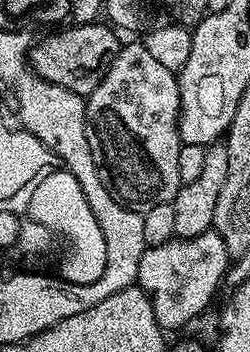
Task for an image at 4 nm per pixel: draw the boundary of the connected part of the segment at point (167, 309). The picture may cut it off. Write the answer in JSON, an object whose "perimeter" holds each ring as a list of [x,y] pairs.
{"perimeter":[[[216,232],[169,240],[163,245],[151,244],[146,248],[140,259],[136,282],[148,295],[158,324],[166,331],[196,320],[209,307],[232,261],[230,252],[224,247],[224,239]]]}

